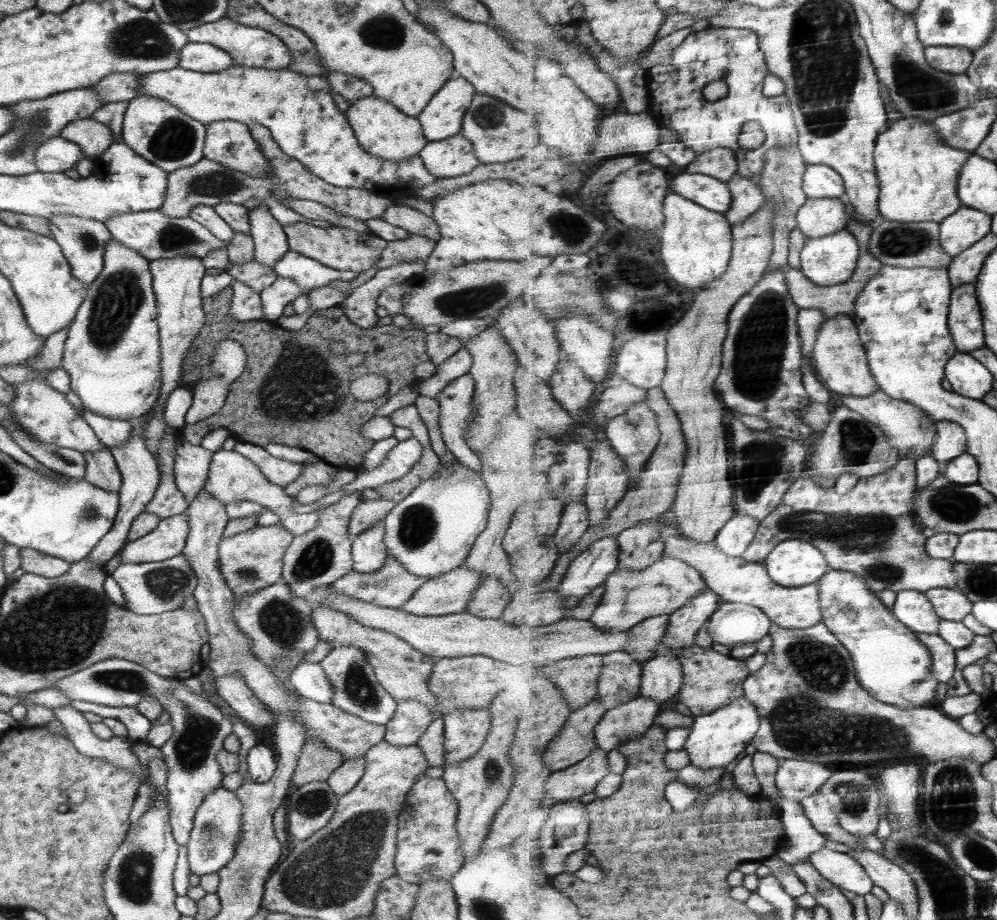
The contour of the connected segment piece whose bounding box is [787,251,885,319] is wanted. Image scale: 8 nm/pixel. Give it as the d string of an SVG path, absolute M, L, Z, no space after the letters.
M866 251L861 256L861 261L854 276L848 282L832 286L818 285L809 276L806 276L803 270L790 267L787 270L790 292L801 310L819 308L825 312L828 319L836 318L837 314L854 316L854 312L857 310L858 297L865 292L871 280L885 268L884 264L874 253Z

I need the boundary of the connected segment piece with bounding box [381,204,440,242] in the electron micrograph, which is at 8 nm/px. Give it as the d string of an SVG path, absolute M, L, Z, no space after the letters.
M392 204L385 209L382 220L400 226L410 235L420 235L436 242L440 238L438 223L423 212L400 204Z

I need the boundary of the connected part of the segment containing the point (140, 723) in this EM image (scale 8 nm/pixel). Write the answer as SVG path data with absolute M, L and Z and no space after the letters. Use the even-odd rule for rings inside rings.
M71 700L68 706L82 712L92 712L103 718L116 718L120 720L128 730L127 738L132 742L144 742L149 730L153 727L153 721L142 716L138 709L126 706L104 706L83 700Z

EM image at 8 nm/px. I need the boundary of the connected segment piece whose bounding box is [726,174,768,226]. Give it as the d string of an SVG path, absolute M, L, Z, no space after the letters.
M737 174L728 183L733 190L734 202L726 216L734 226L750 219L768 201L763 187L751 178Z

